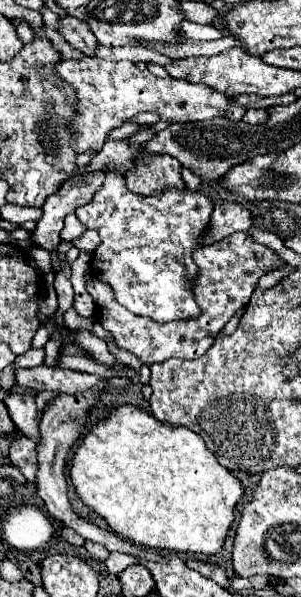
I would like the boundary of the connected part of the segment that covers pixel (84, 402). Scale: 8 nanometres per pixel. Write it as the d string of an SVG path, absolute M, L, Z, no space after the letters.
M85 392L85 394L77 394L77 396L57 396L53 398L45 412L43 412L43 420L39 424L39 444L37 444L37 494L43 498L47 510L51 516L55 516L57 520L61 520L65 526L73 528L77 534L81 534L85 540L91 540L91 542L99 542L103 544L109 552L123 552L123 554L129 554L129 556L135 556L135 558L141 558L141 560L151 560L151 562L159 562L159 564L165 564L165 558L151 550L151 548L145 548L145 546L137 546L137 544L129 544L129 540L121 540L119 536L113 536L113 532L109 530L103 530L95 524L89 524L87 520L79 518L73 510L71 510L71 504L69 504L69 498L67 498L67 476L65 476L65 458L73 446L73 442L77 442L83 434L83 428L87 424L87 412L89 408L97 402L97 394L93 392Z

